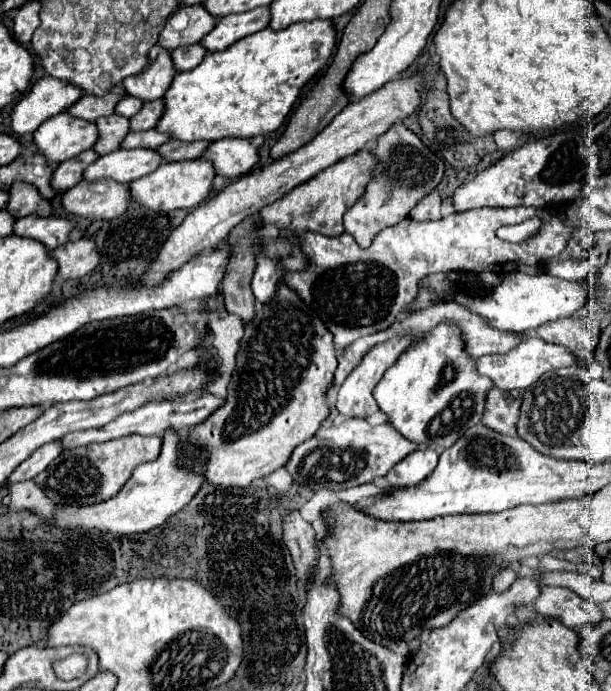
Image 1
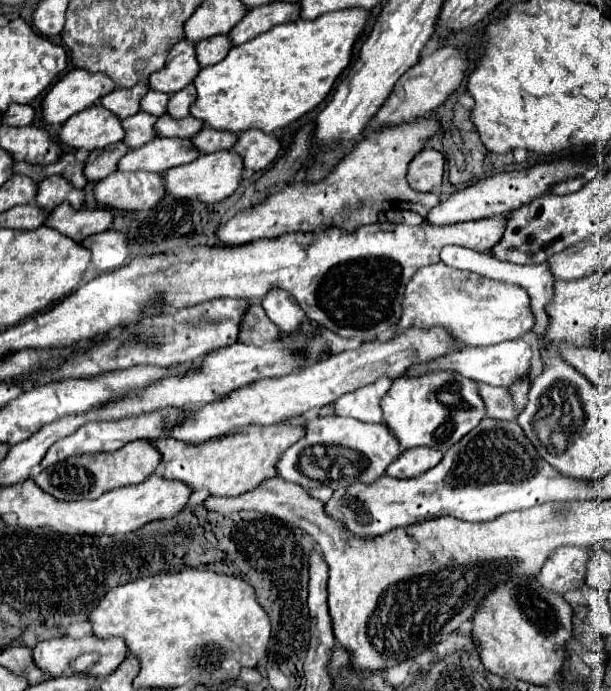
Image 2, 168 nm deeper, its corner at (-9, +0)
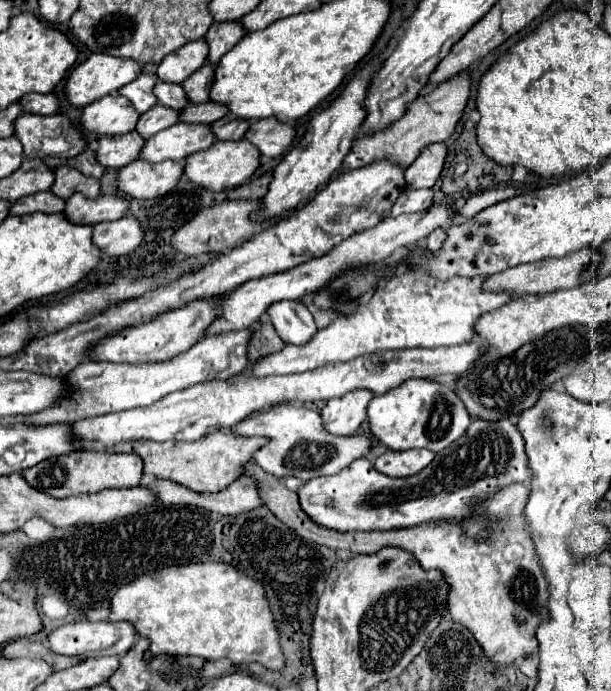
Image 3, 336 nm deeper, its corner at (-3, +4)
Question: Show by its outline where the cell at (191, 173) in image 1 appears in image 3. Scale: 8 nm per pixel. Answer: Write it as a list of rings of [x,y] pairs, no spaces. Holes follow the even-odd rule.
[[[247,140],[215,142],[211,148],[187,156],[183,174],[189,182],[193,182],[205,190],[223,192],[223,190],[235,188],[239,184],[245,184],[251,178],[251,174],[257,170],[257,166],[259,166],[259,152],[255,150],[255,146],[251,146],[251,142],[247,142]]]

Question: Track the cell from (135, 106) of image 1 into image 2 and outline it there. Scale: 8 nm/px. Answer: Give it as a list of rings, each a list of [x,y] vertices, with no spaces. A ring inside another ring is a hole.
[[[149,90],[141,100],[141,110],[155,114],[155,116],[163,116],[165,110],[167,110],[167,100],[169,100],[169,94]]]

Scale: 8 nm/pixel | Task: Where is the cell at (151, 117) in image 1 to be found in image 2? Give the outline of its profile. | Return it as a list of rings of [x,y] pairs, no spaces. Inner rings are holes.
[[[189,84],[187,88],[175,92],[169,98],[169,114],[173,118],[185,118],[189,116],[189,106],[193,104],[193,98],[197,98],[197,90],[193,84]]]

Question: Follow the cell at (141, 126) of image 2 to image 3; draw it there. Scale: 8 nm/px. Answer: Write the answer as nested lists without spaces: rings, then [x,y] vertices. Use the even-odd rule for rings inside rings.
[[[155,104],[151,110],[147,110],[145,114],[139,116],[135,132],[141,134],[143,138],[149,138],[149,136],[153,136],[153,134],[169,128],[169,126],[175,124],[175,122],[179,122],[177,110],[171,110],[171,108],[167,108],[167,106]]]

